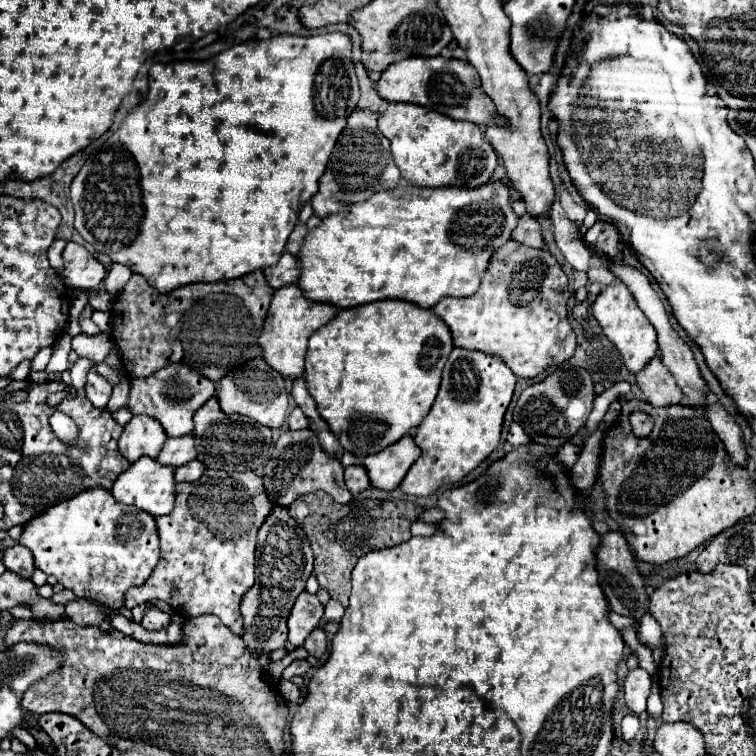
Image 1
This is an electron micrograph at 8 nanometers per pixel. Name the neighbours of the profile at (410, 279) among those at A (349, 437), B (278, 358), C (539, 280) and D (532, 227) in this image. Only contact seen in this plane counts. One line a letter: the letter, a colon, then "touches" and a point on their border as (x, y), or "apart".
A: touches (388, 299)
B: touches (315, 300)
C: touches (481, 279)
D: touches (515, 228)

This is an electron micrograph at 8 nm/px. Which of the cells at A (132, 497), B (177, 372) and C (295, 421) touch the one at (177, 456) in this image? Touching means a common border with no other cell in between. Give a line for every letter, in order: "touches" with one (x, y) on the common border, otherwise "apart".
A: touches (163, 463)
B: touches (180, 436)
C: apart

